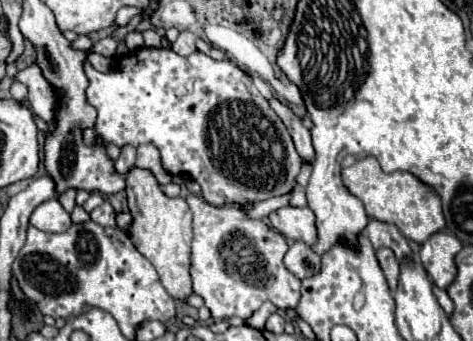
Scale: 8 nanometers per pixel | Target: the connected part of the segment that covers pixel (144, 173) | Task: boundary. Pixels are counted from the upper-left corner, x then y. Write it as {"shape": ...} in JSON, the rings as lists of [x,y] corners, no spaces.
{"shape":[[[131,167],[125,173],[125,191],[129,201],[129,211],[133,217],[133,225],[129,229],[129,235],[133,239],[133,245],[137,251],[153,263],[157,269],[163,287],[167,293],[183,301],[191,295],[191,277],[189,277],[189,255],[191,255],[191,211],[183,197],[169,197],[161,191],[161,185],[157,183],[155,175],[149,169]]]}

